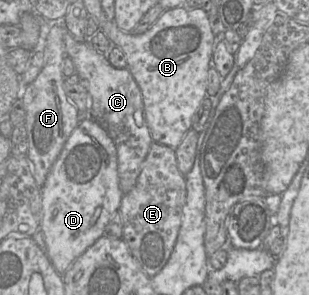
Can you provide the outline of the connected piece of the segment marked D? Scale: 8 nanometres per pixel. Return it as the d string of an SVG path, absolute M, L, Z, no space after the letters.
M94 119L81 121L67 139L41 188L45 252L60 275L105 235L113 215L119 213L123 195L113 140Z

